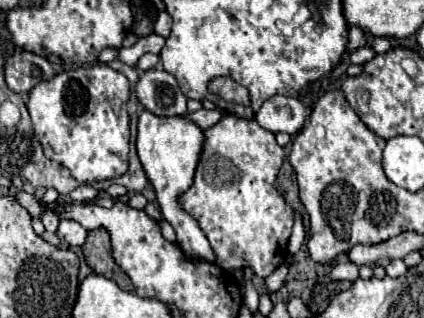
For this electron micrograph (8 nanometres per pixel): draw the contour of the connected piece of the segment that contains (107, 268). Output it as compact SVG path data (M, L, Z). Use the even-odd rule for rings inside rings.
M96 228L92 232L88 232L88 238L82 246L84 250L84 258L88 262L88 266L102 276L112 278L120 288L124 290L132 290L132 282L128 280L128 276L124 274L124 270L114 262L112 258L112 248L110 248L110 234L104 228Z

